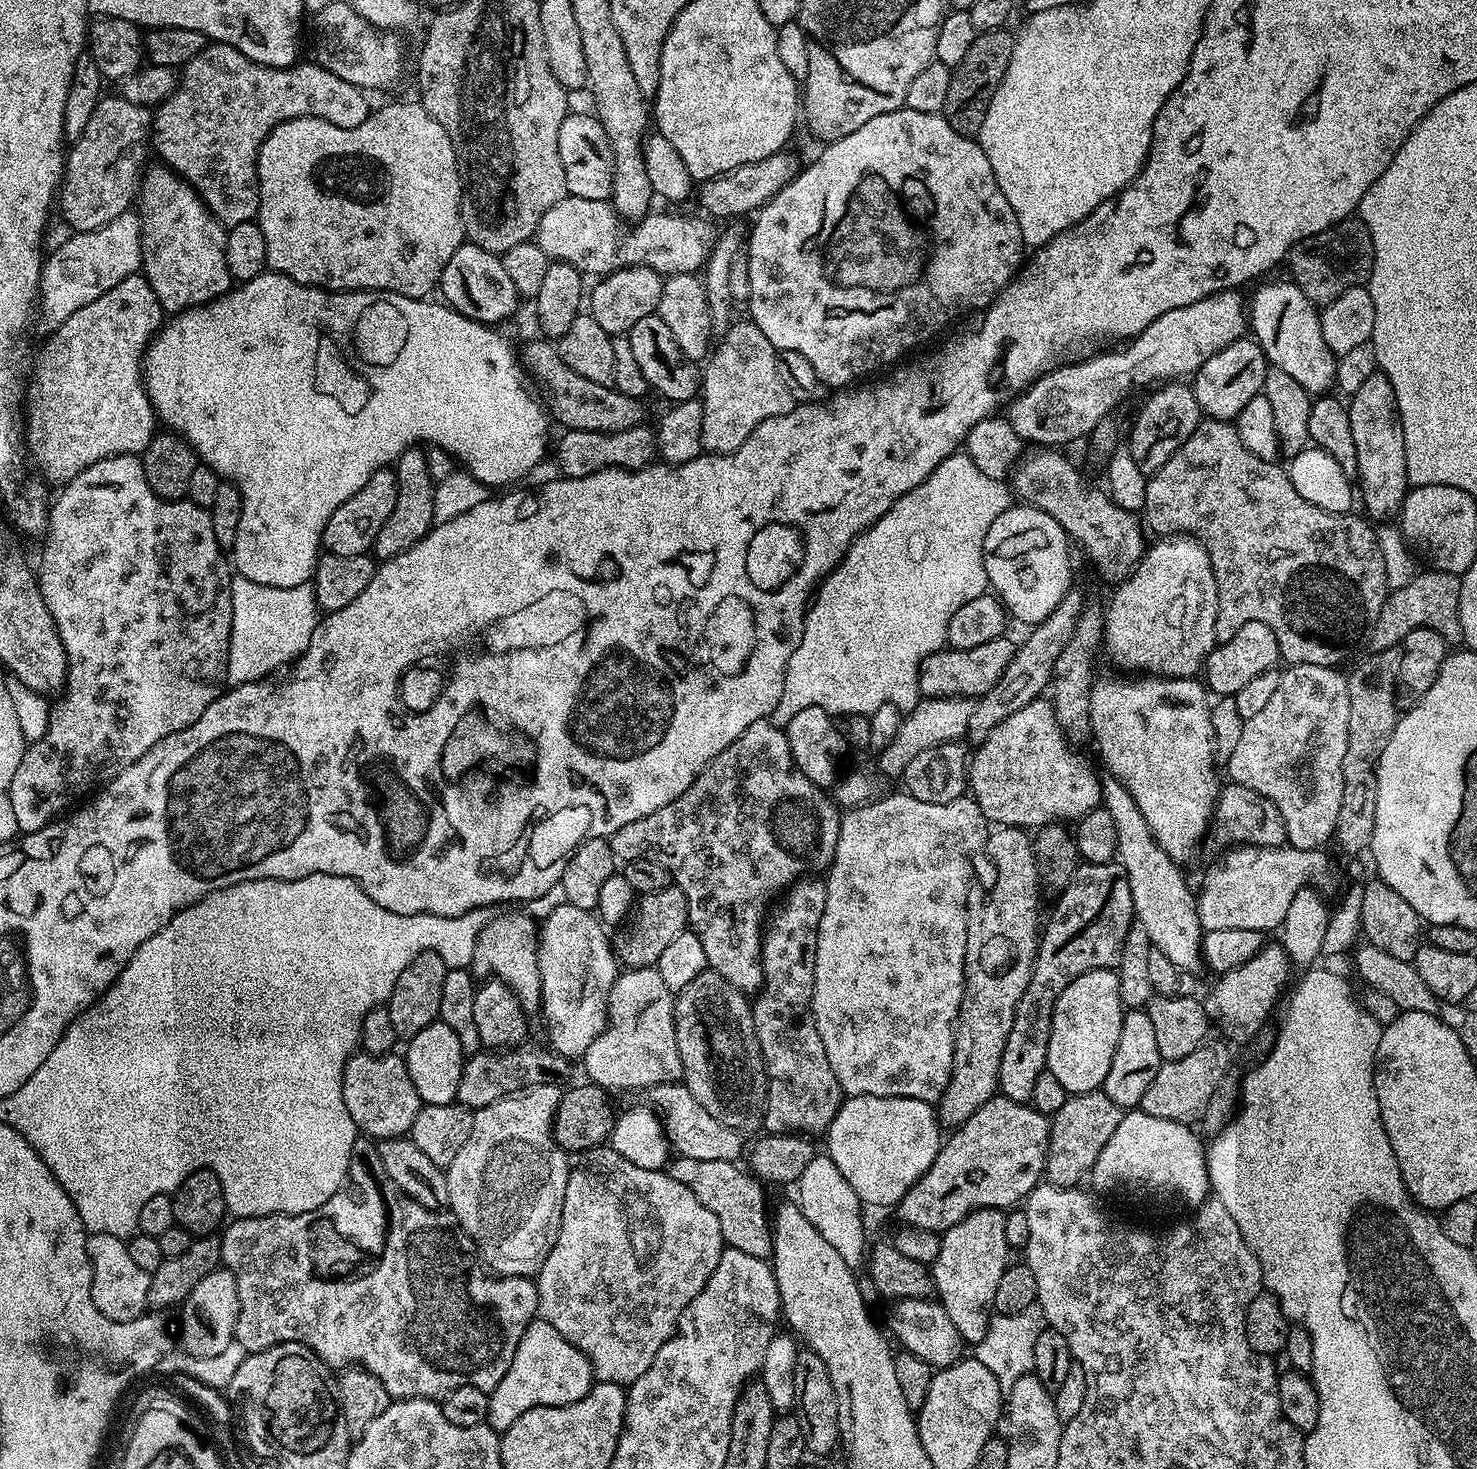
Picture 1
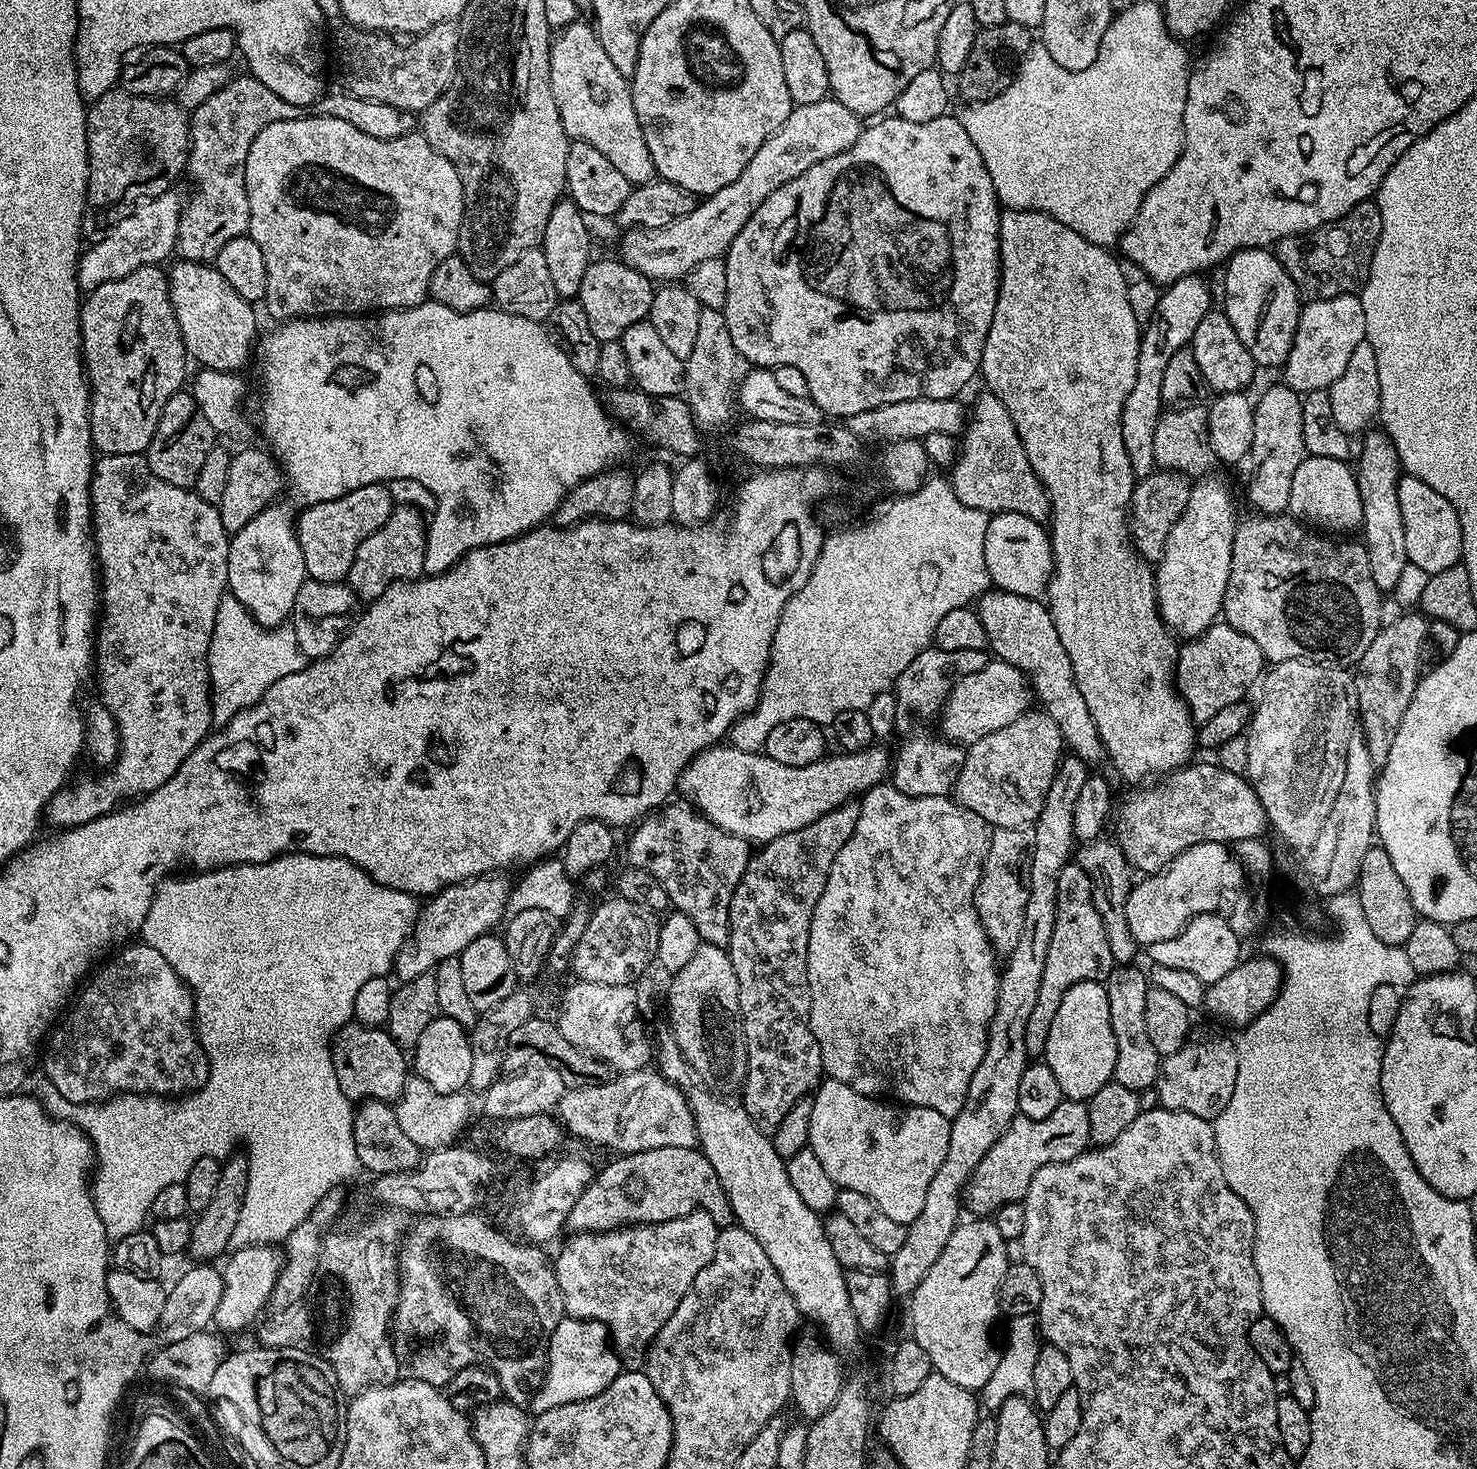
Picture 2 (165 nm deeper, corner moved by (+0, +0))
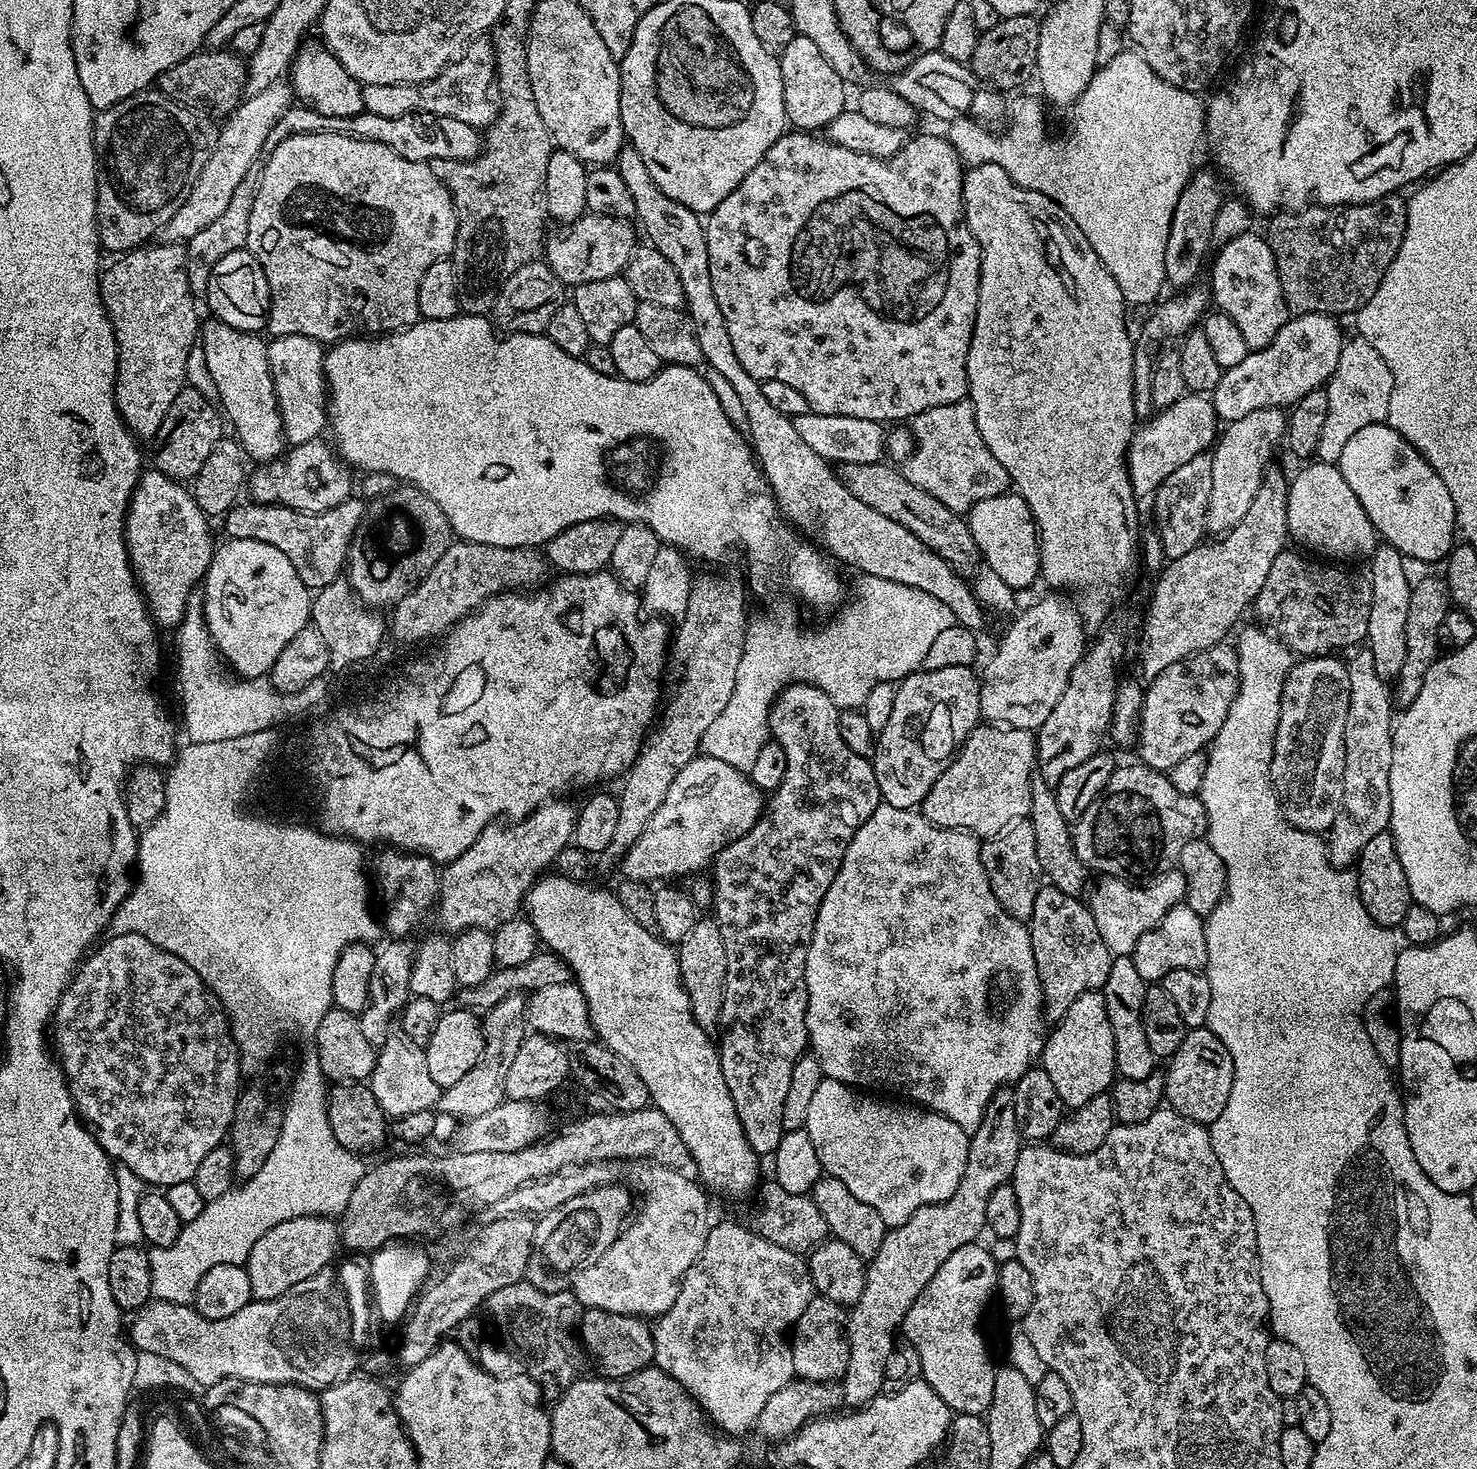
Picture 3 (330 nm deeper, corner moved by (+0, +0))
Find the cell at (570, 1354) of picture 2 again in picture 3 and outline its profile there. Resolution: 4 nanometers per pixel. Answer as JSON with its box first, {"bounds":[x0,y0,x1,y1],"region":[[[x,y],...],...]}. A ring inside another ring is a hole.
{"bounds":[578,1308,654,1378],"region":[[[597,1308],[587,1309],[581,1315],[578,1336],[582,1347],[608,1378],[629,1376],[649,1367],[654,1361],[654,1338],[647,1319],[626,1314],[614,1314]]]}

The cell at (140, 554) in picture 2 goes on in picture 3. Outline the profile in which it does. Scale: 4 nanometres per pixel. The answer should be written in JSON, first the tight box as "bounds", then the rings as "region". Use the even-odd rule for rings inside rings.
{"bounds":[124,470,214,629],"region":[[[155,470],[141,471],[134,494],[128,503],[128,513],[124,523],[124,540],[128,544],[128,557],[132,571],[136,573],[136,582],[148,603],[152,619],[161,629],[175,629],[183,618],[187,599],[192,591],[198,588],[212,561],[214,543],[210,517],[203,512],[194,499],[191,491],[181,481],[172,480]]]}

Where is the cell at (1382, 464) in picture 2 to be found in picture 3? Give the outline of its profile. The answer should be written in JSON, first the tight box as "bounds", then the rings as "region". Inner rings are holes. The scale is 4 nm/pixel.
{"bounds":[1366,543,1412,682],"region":[[[1381,543],[1370,557],[1372,565],[1366,569],[1372,582],[1366,648],[1374,654],[1374,670],[1378,670],[1385,682],[1395,681],[1402,670],[1402,662],[1406,662],[1406,613],[1410,611],[1412,586],[1406,582],[1402,560],[1398,549]]]}

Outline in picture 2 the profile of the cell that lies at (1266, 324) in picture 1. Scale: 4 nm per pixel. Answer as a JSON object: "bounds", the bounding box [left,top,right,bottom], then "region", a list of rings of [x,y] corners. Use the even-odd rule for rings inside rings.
{"bounds":[1223,248,1302,369],"region":[[[1243,248],[1226,261],[1223,272],[1224,316],[1230,318],[1230,326],[1234,326],[1257,366],[1279,369],[1290,354],[1300,322],[1302,297],[1296,284],[1275,251],[1268,248]]]}

